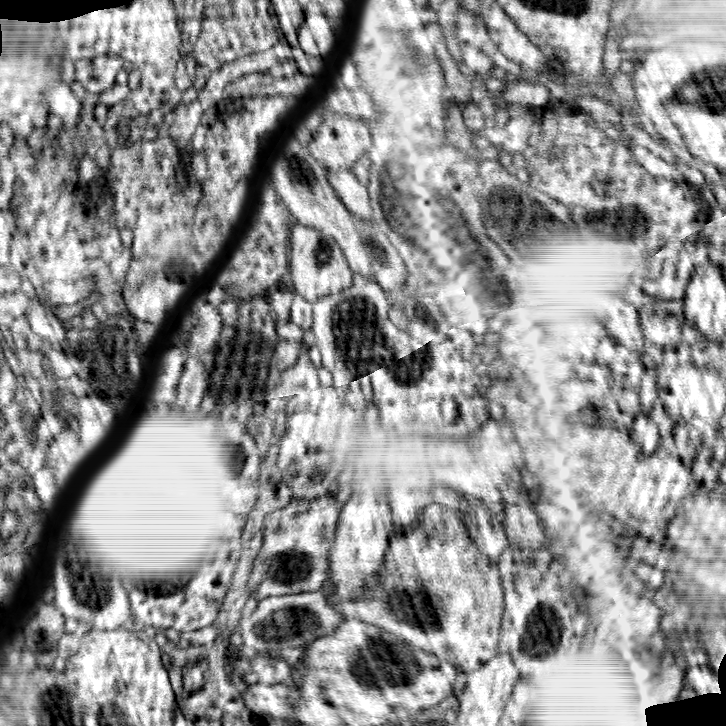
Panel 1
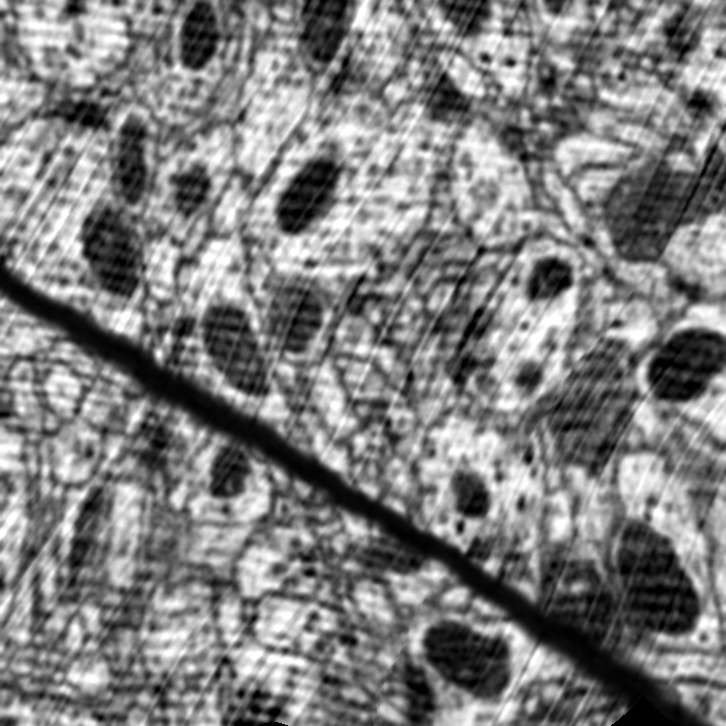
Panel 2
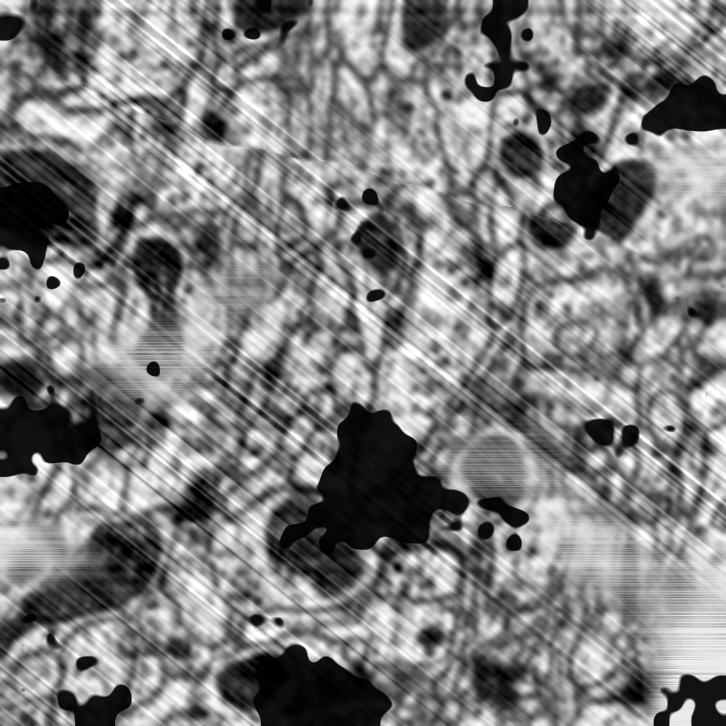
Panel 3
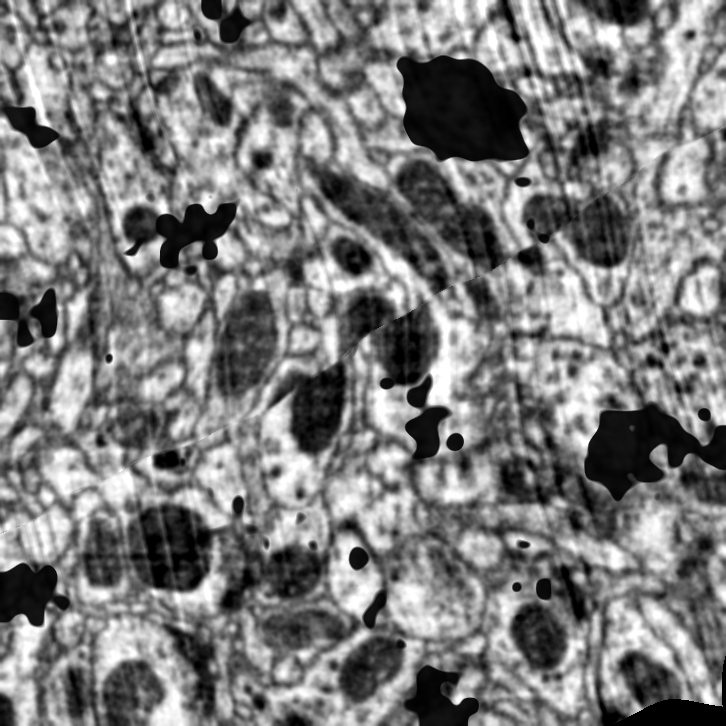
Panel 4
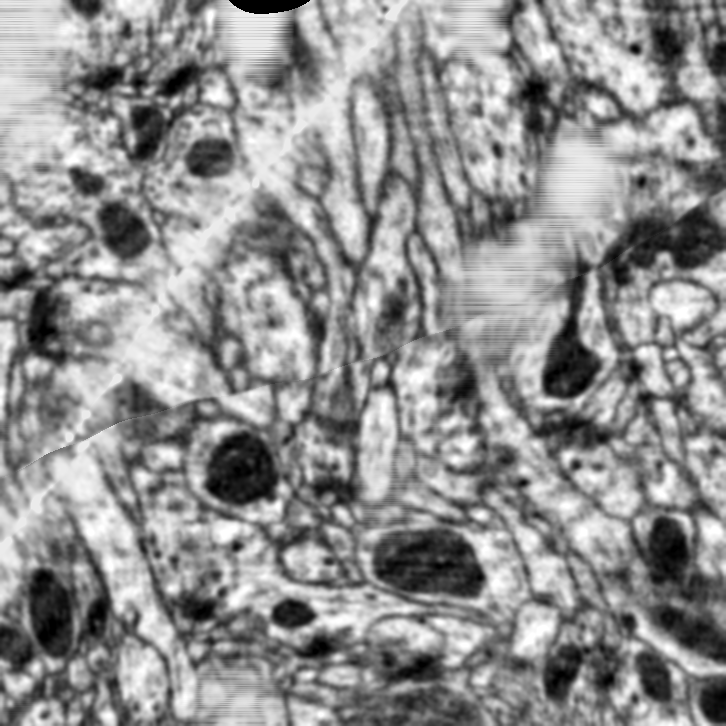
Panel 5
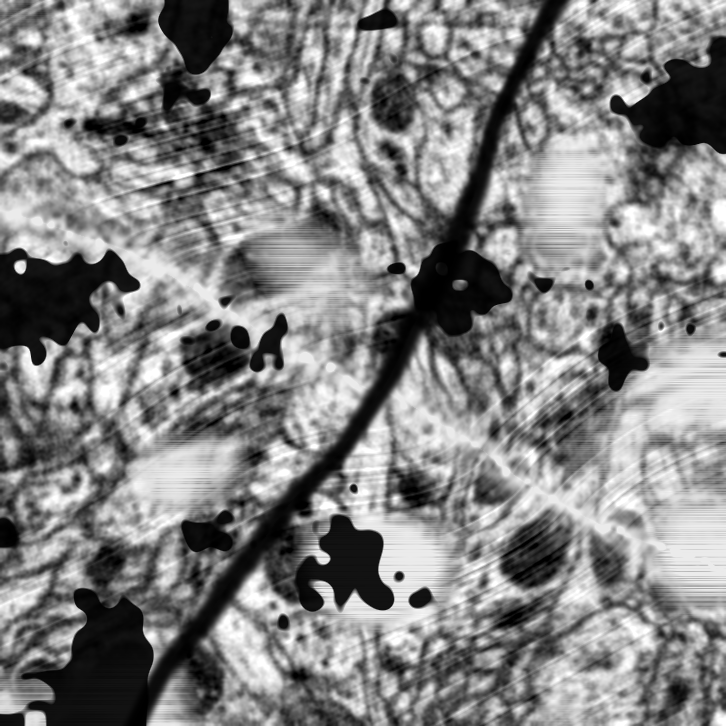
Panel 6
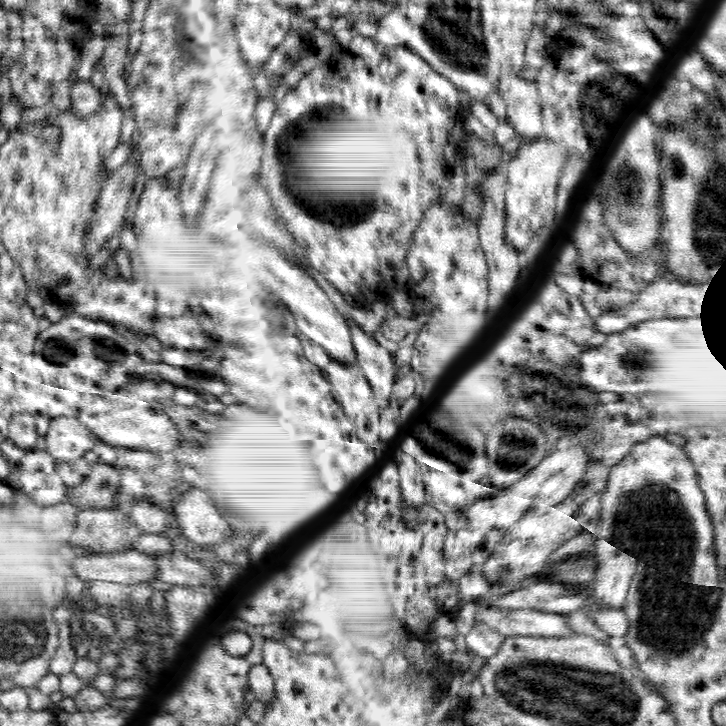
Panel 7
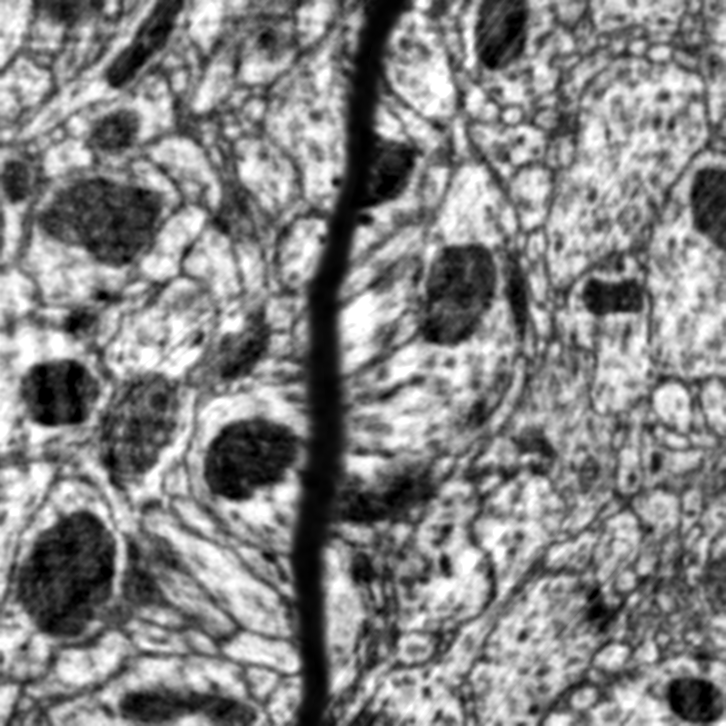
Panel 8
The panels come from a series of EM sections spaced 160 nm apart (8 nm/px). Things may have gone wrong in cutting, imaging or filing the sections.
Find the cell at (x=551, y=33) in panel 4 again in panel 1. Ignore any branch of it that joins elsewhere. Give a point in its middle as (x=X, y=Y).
(x=506, y=36)

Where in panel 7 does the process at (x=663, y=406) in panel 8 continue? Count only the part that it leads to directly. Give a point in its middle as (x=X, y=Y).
(x=69, y=437)

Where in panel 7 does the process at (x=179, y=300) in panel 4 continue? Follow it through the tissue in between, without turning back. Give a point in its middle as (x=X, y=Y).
(x=81, y=357)

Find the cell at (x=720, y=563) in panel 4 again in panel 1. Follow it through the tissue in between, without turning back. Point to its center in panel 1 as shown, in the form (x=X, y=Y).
(x=677, y=531)

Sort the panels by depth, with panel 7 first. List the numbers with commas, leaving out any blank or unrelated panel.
7, 8, 2, 3, 5, 6, 1, 4

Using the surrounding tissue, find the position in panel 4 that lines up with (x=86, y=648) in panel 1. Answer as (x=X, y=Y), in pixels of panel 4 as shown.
(x=106, y=627)

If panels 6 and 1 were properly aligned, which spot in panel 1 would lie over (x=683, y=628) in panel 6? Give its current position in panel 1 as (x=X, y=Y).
(x=37, y=664)

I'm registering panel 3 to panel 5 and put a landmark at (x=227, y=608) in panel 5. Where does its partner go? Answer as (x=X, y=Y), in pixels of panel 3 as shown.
(x=492, y=617)

